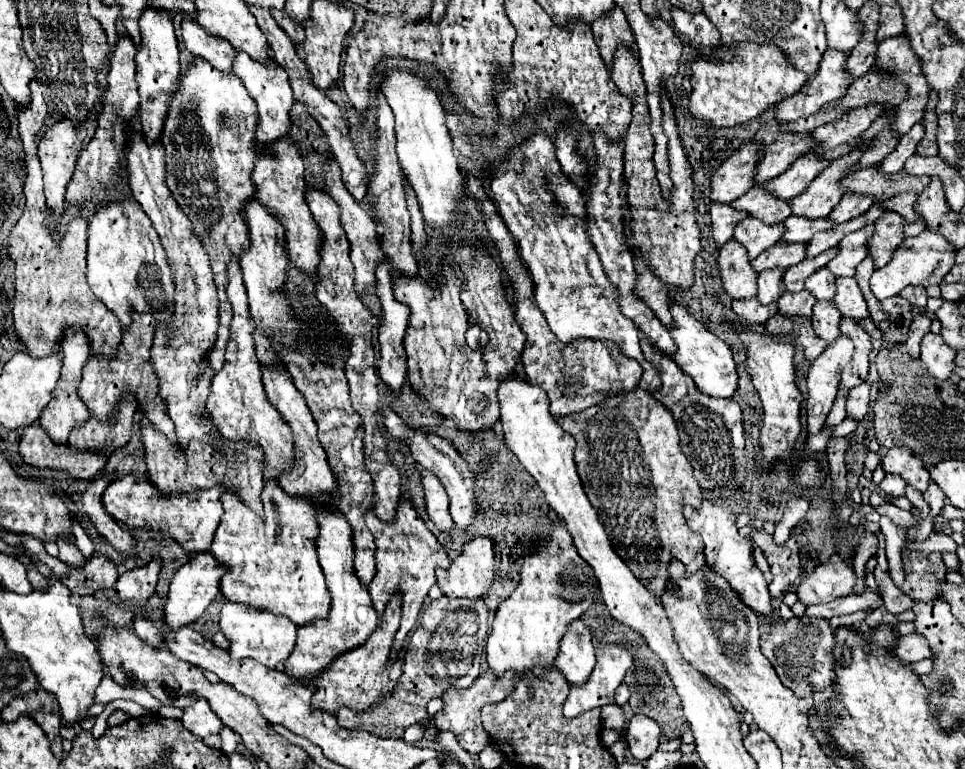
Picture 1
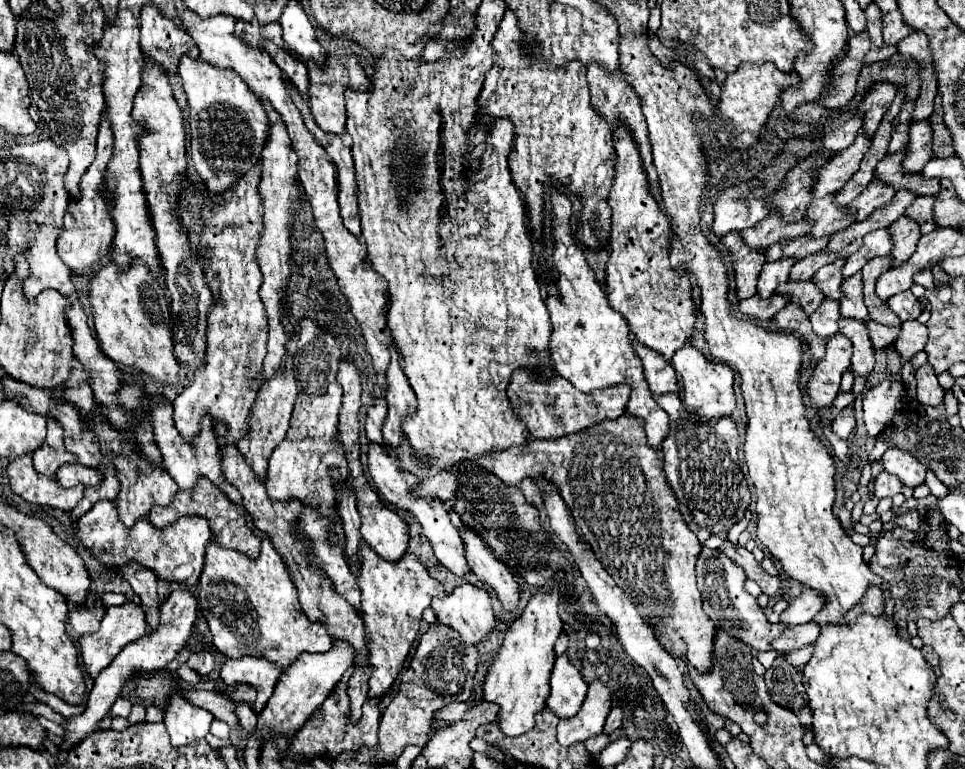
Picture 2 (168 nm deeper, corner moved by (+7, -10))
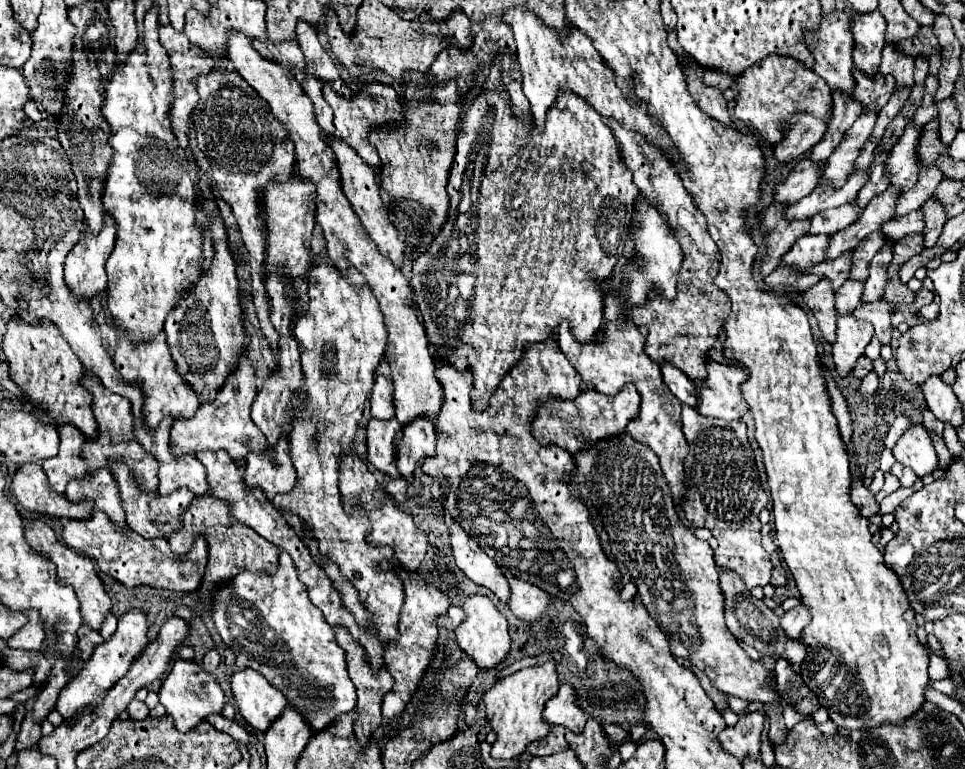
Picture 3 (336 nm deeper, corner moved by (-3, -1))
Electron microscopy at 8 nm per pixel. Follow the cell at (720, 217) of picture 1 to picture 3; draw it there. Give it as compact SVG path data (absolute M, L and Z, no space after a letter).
M803 158L795 170L789 174L787 182L775 186L775 202L781 202L781 204L793 204L793 202L799 202L801 198L809 196L821 182L821 176L823 176L823 168L825 168L825 162L813 162L811 158Z

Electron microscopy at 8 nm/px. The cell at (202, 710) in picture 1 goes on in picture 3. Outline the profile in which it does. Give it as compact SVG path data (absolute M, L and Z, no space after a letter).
M177 658L173 662L173 670L167 674L167 678L161 684L159 702L165 706L167 714L175 720L177 730L187 732L199 722L203 722L209 714L219 714L225 706L225 694L221 686L215 682L215 678L203 670L203 666L199 666L195 660Z

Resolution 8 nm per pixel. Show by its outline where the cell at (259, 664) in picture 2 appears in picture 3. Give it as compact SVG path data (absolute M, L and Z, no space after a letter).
M251 668L231 678L231 690L235 704L239 706L239 714L259 732L267 732L287 706L287 702L283 702L283 694L273 690L273 686Z

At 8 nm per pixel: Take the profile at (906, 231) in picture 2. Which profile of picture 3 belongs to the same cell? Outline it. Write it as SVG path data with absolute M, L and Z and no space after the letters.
M929 198L923 204L923 214L925 214L925 248L931 248L931 246L935 246L949 216L945 214L945 210L937 202L937 198Z

